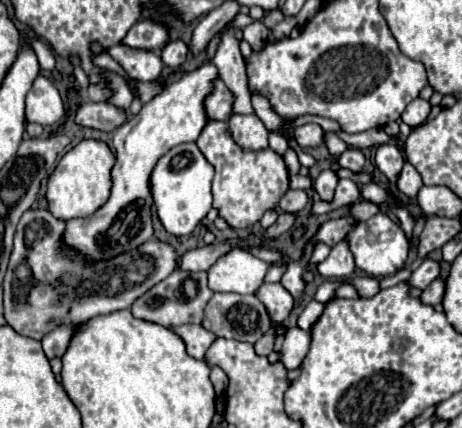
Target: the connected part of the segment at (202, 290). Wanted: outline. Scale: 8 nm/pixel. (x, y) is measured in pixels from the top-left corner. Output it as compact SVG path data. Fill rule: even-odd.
M174 270L168 278L152 286L144 296L140 296L134 306L132 314L136 318L156 322L162 326L182 326L182 324L202 324L204 318L204 304L214 296L214 292L208 288L208 274L206 272L180 272ZM192 280L194 280L194 298L192 298Z

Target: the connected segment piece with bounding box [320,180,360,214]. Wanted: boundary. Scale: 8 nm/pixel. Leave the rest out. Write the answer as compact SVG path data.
M338 180L338 188L336 188L336 194L332 198L332 202L320 202L320 208L324 214L336 210L336 208L342 208L342 206L348 206L348 204L354 204L360 196L360 190L358 190L358 184L352 182L352 180Z

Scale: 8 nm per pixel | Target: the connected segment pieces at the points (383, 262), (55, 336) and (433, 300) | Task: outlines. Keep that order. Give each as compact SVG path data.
M384 212L372 216L372 218L366 220L366 222L358 222L358 224L352 228L352 232L346 236L346 240L348 240L350 250L352 250L352 254L354 254L356 266L358 266L360 270L364 270L366 274L374 276L374 278L384 278L384 276L396 274L396 272L404 266L404 262L406 262L406 258L408 258L408 248L410 248L410 244L408 244L406 236L404 236L402 228L400 228L390 216L386 216Z
M58 326L56 330L52 330L52 332L42 340L42 350L44 350L44 354L46 354L48 360L60 358L60 356L66 352L68 342L70 342L74 330L76 330L76 326L72 326L72 328Z
M436 278L420 296L422 302L432 304L432 306L438 306L442 302L442 298L444 298L444 280L442 278Z

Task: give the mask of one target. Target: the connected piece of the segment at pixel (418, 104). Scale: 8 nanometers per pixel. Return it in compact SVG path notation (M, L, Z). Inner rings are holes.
M416 98L406 106L406 110L402 114L402 122L406 122L410 128L416 128L416 126L426 122L428 114L430 114L430 102Z

